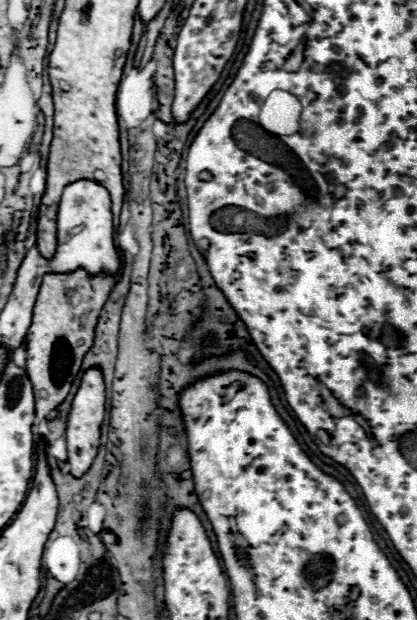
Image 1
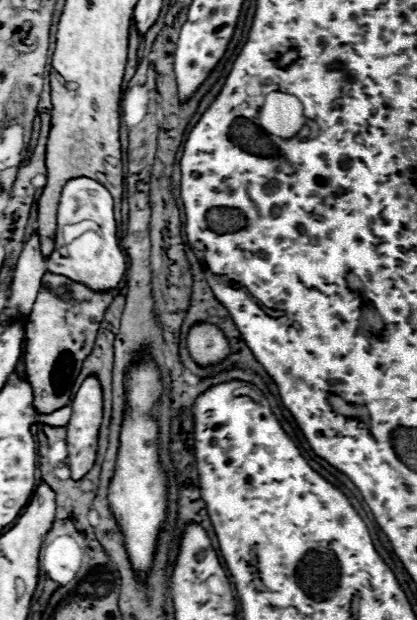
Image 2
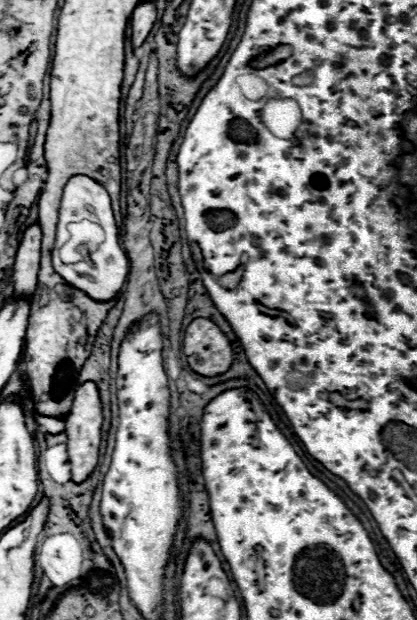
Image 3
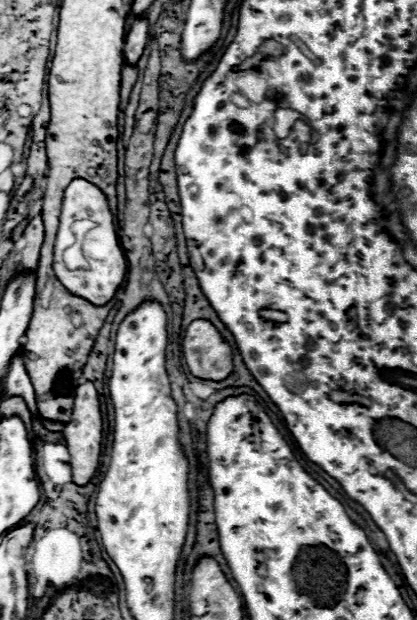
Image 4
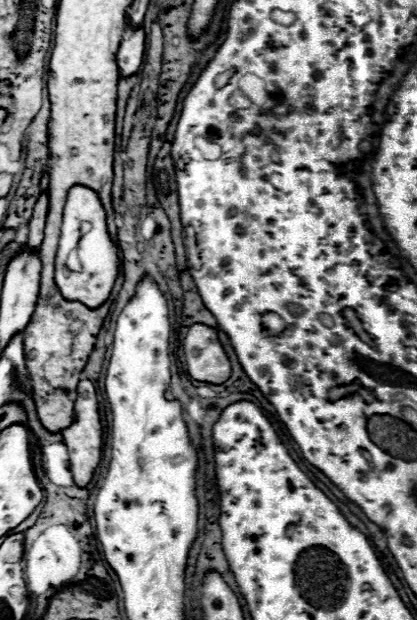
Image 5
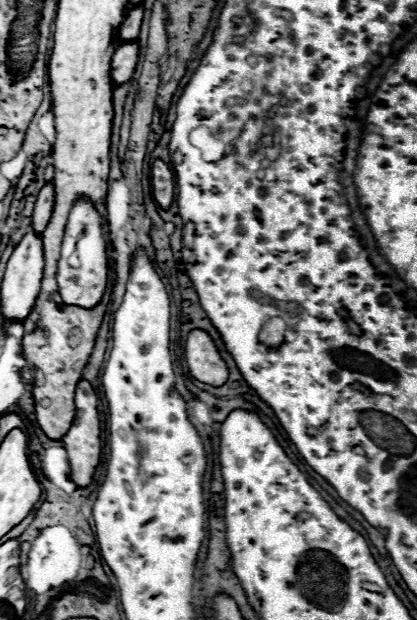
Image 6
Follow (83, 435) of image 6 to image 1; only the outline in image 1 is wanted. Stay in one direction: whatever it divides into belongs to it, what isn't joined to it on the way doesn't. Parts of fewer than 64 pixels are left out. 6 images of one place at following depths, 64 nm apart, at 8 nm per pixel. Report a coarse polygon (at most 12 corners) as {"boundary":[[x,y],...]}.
{"boundary":[[84,372],[68,420],[68,466],[80,478],[100,446],[104,378]]}

